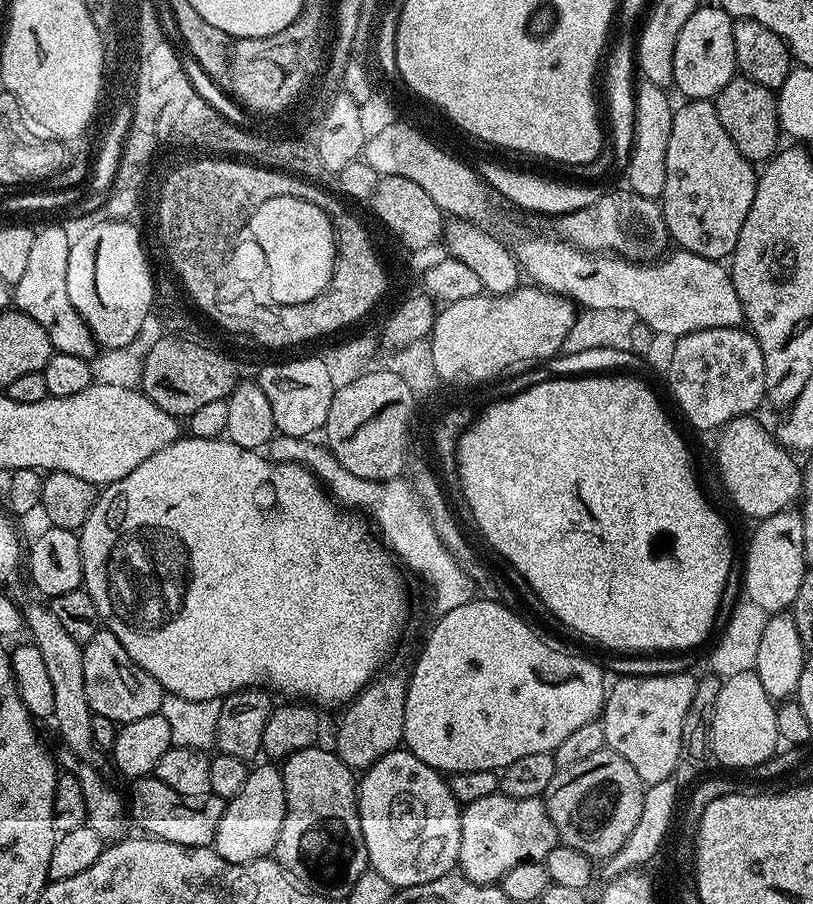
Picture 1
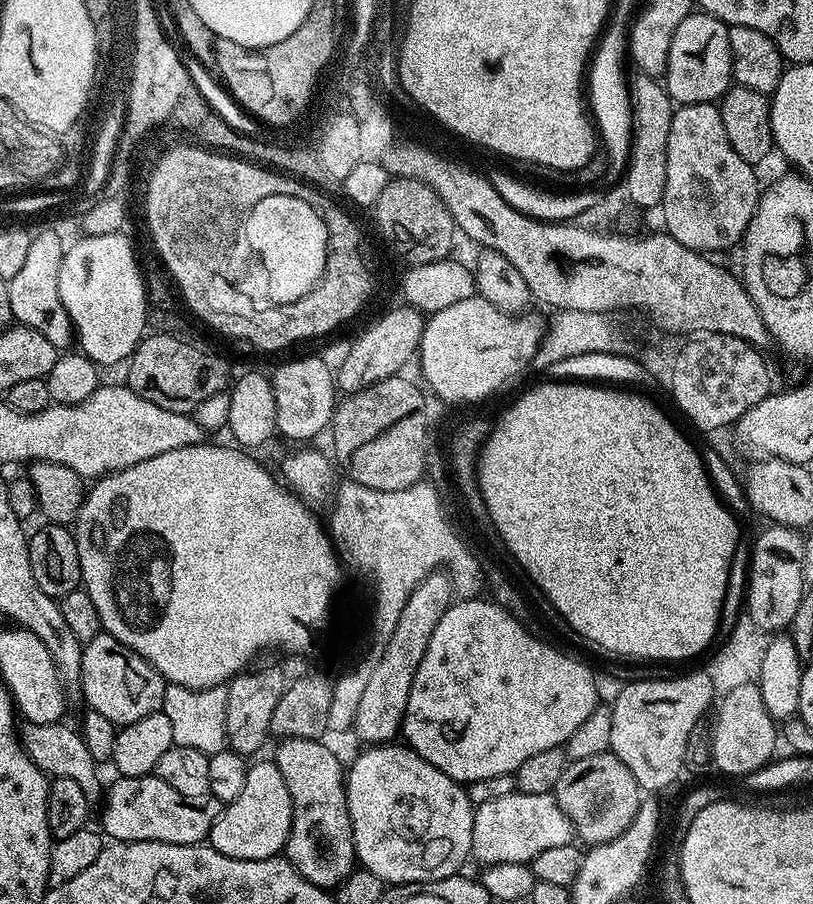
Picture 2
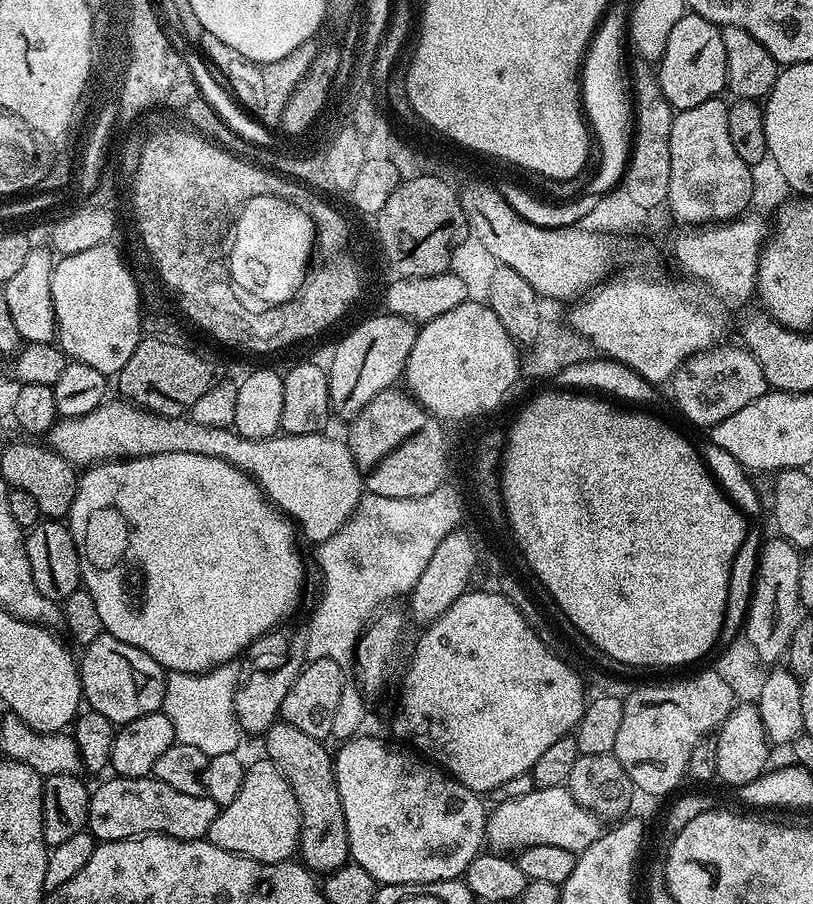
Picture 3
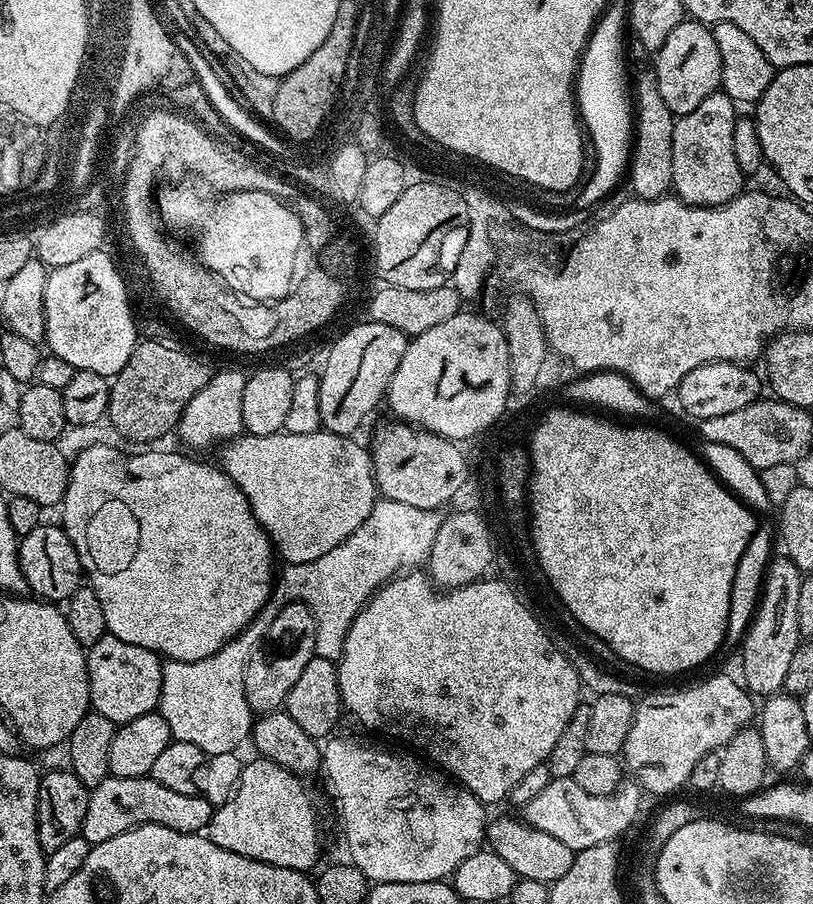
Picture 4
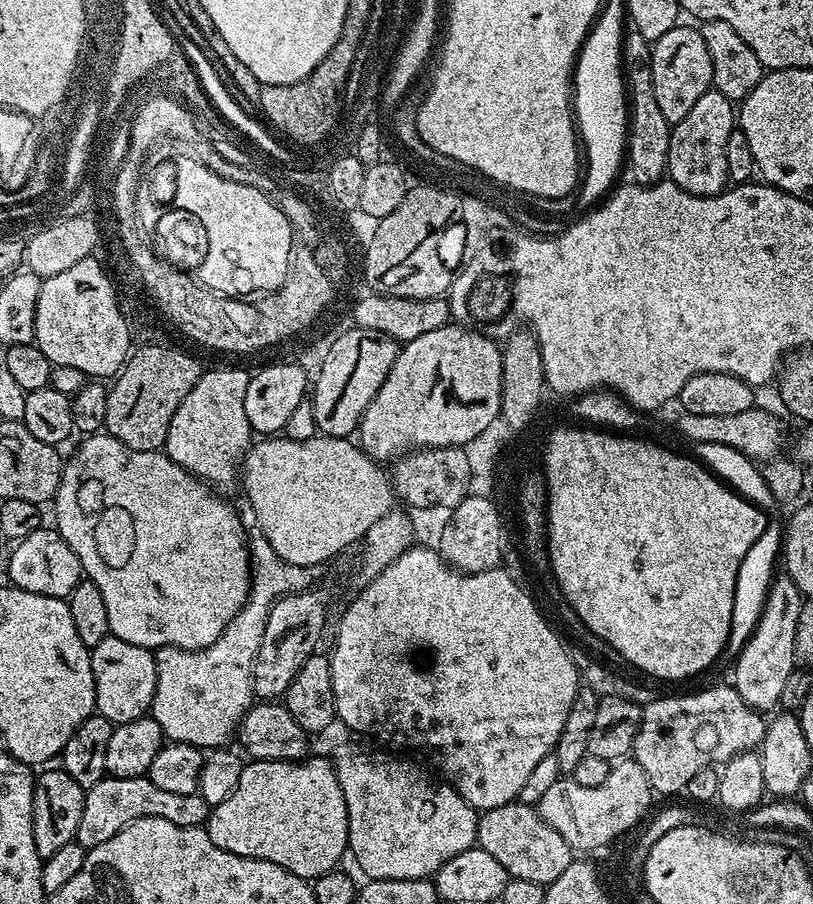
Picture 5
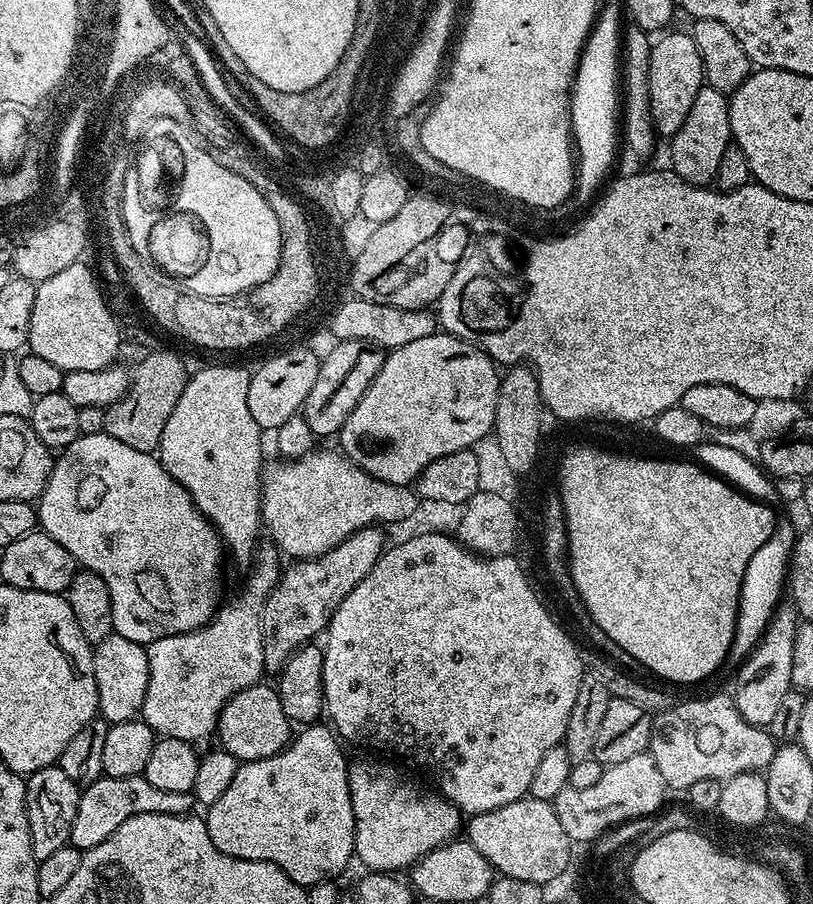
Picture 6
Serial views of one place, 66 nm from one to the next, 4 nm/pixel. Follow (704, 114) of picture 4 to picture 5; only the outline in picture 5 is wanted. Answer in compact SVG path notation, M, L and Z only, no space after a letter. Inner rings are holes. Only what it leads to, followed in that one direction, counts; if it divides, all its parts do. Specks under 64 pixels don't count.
M710 90L694 102L690 114L682 122L672 125L670 150L668 151L667 179L675 182L692 196L716 196L729 187L726 166L726 142L737 127L738 112L733 101L721 92Z

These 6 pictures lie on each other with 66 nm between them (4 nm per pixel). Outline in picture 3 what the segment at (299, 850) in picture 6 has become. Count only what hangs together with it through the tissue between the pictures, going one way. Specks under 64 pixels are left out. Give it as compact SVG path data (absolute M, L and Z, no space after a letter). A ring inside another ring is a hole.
M267 758L259 759L245 767L238 798L221 807L206 838L227 852L249 856L263 864L277 864L297 855L302 839L300 807L284 775Z

